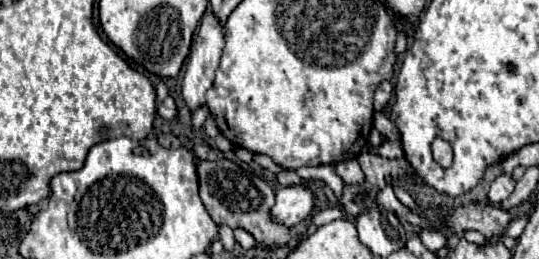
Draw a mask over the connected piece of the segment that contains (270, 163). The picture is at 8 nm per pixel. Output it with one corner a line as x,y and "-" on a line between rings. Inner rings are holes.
257,154
255,158
253,158
261,168
265,168
265,170
271,170
273,174
279,174
279,172
283,172
283,170
287,170
287,168
283,168
283,166
279,166
271,156
263,156
263,154

